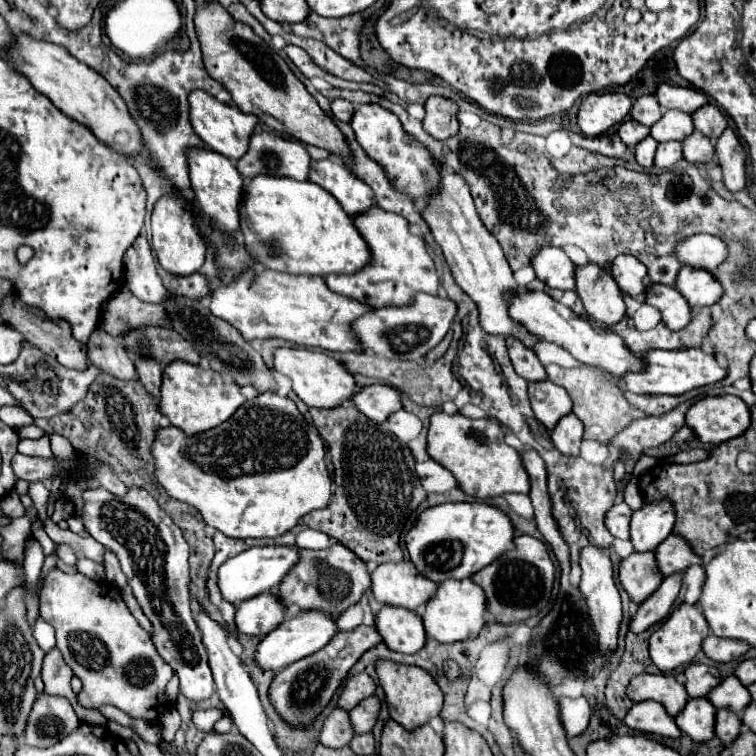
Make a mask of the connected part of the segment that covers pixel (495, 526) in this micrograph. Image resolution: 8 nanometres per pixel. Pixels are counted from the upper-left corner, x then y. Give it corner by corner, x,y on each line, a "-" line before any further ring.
479,501
443,503
425,509
407,533
407,551
415,567
435,583
465,579
493,563
501,553
513,549
515,527
497,507

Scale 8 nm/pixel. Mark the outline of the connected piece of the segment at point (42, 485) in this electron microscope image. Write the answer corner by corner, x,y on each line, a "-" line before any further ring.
37,481
37,483
29,483
29,497
33,499
33,503
37,505
39,511
39,519
47,519
47,497
49,497
49,485
45,481

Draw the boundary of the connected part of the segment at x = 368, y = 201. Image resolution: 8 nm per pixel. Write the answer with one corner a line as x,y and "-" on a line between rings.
339,159
313,161
309,181
329,191
349,215
361,215
373,207
373,189
357,179

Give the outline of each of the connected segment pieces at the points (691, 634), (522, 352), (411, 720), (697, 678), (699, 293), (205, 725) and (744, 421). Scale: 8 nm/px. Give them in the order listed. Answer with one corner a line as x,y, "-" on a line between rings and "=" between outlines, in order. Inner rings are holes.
681,603
669,619
665,619
659,629
649,637
649,653
653,663
661,669
661,671
669,671
675,669
679,665
691,663
693,657
701,651
701,643
709,633
709,623
705,621
705,617
701,615
701,609
697,605
687,605
=
507,339
507,349
509,349
509,357
513,361
517,375
521,375
527,381
547,379
541,361
529,347
525,347
523,343
517,343
517,339
=
379,659
375,663
375,671
379,677
379,683
385,691
385,701
389,707
389,715
401,723
407,729
415,729
419,725
425,725
429,719
437,717
443,707
443,693
437,687
435,679
417,665
401,665
391,659
=
693,663
685,671
685,689
689,697
705,697
719,681
719,671
709,665
=
689,265
681,267
675,287
681,291
681,295
687,299
691,307
713,305
723,295
723,287
713,277
713,273
=
209,709
209,711
193,711
193,715
191,715
195,727
197,727
197,729
203,729
205,733
211,731
211,729
213,729
213,723
215,723
217,719
221,719
221,717
223,717
223,715
221,715
221,711
217,711
217,709
=
735,395
705,397
689,407
685,423
701,443
719,445
743,435
749,427
749,407

